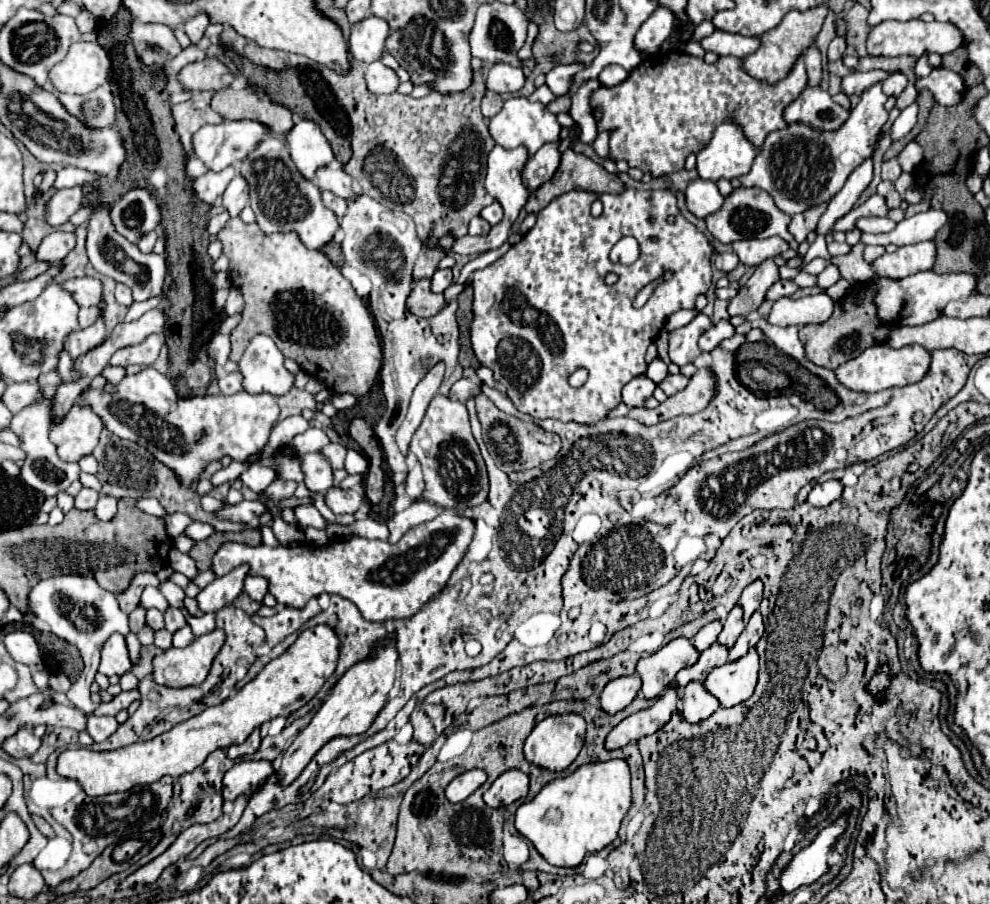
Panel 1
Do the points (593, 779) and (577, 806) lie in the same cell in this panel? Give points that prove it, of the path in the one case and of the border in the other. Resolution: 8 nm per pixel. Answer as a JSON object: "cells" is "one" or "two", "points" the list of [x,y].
{"cells":"one","points":[[594,797]]}

